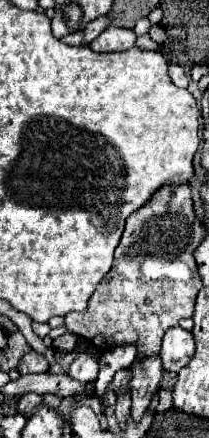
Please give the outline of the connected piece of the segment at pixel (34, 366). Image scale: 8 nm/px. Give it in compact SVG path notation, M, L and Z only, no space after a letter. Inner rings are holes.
M29 350L29 352L25 352L25 354L21 356L21 360L19 360L19 366L17 366L19 374L47 372L47 368L49 368L49 364L47 364L45 356L43 356L43 354L37 354L35 350Z

